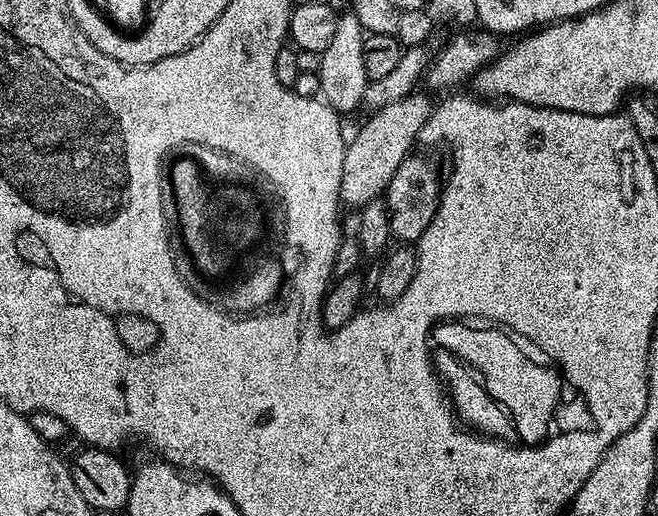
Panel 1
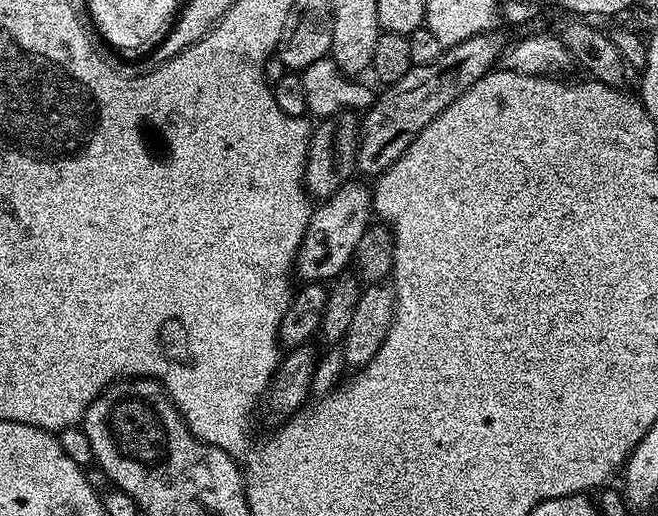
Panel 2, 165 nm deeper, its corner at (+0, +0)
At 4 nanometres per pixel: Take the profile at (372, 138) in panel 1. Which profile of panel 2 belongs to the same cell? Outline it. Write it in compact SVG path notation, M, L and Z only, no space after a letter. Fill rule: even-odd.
M349 182L333 196L319 201L308 219L306 234L296 255L294 272L304 282L331 282L353 263L358 241L370 226L372 216L372 196L364 184ZM369 219L369 220L368 220ZM301 276L301 277L300 277Z

